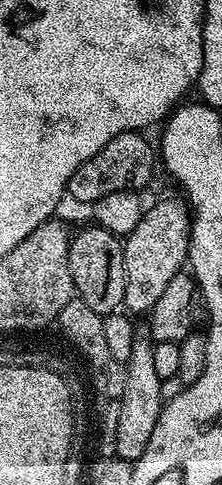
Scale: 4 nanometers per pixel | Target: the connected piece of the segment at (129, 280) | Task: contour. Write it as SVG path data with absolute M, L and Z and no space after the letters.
M186 200L159 201L144 212L141 223L137 223L137 227L122 242L125 277L123 305L128 314L150 314L169 279L173 279L173 275L188 264L192 220Z

